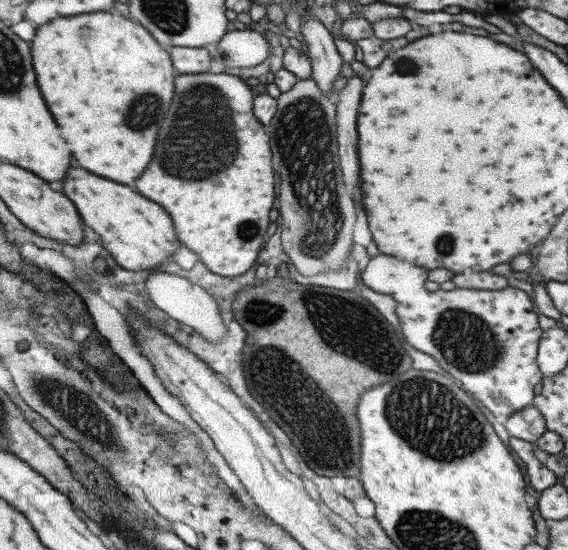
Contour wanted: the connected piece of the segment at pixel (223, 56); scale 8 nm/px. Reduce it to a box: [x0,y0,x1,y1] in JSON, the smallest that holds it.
[207,29,272,73]

